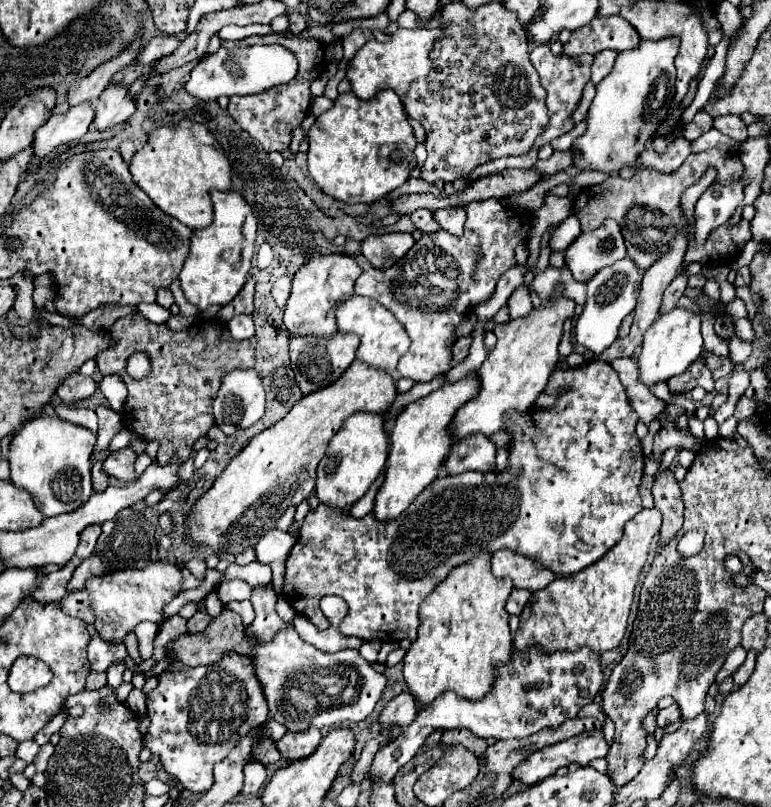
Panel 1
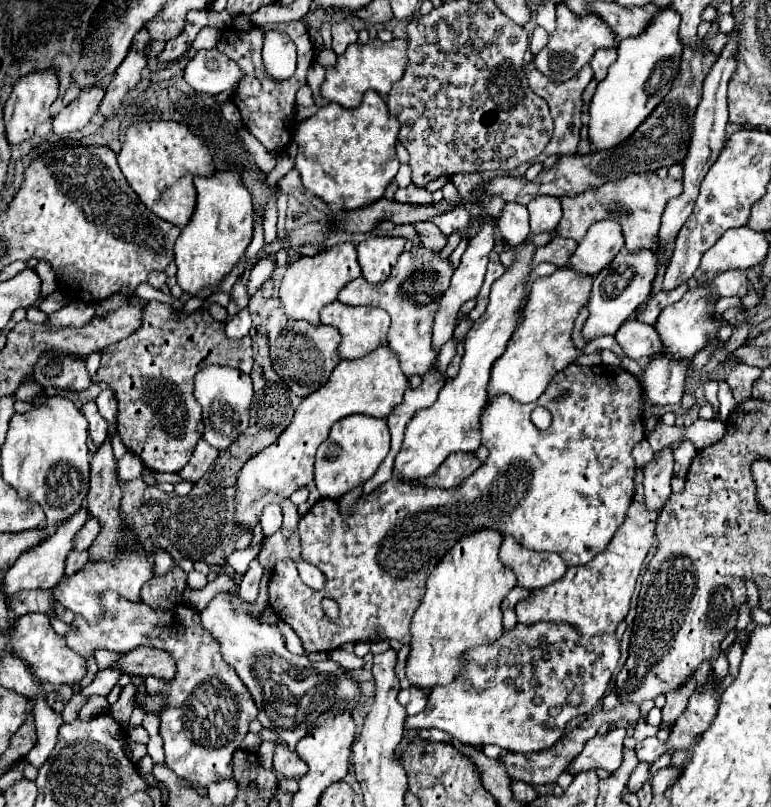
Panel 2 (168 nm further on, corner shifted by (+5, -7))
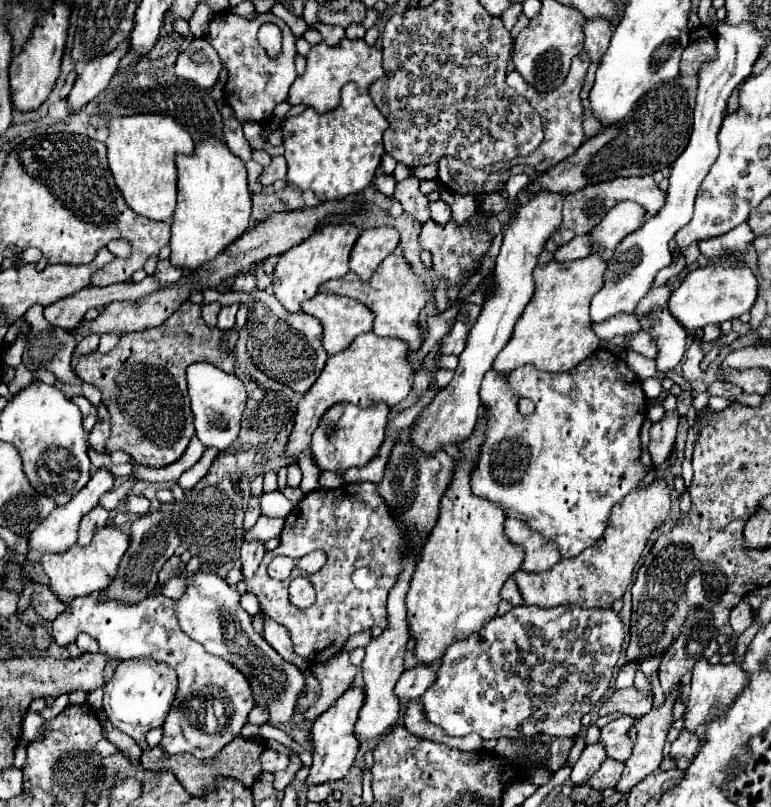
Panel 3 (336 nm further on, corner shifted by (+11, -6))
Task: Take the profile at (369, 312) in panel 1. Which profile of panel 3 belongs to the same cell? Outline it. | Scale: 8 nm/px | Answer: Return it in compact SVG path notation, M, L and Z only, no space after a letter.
M318 293L312 299L308 299L308 301L302 303L302 311L308 313L308 315L314 315L322 323L322 327L324 327L322 347L326 349L328 355L344 351L360 333L372 331L374 315L370 313L368 307L364 307L360 301L350 299L350 297L340 297L340 295L330 295L330 293Z

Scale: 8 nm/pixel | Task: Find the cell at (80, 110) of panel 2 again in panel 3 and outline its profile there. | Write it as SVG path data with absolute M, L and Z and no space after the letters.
M124 41L120 47L116 47L116 51L110 51L108 55L96 57L92 61L86 63L86 67L82 69L82 73L76 77L76 83L68 95L68 103L70 103L70 111L76 111L80 107L84 107L88 101L92 101L100 91L106 89L108 81L112 79L114 71L118 69L120 59L130 51L128 41Z

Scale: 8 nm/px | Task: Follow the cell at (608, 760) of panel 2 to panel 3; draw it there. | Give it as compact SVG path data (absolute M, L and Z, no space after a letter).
M620 715L618 719L614 719L602 727L600 741L604 743L608 757L618 759L618 761L626 761L632 755L634 741L628 733L634 727L634 721L636 719L630 715Z

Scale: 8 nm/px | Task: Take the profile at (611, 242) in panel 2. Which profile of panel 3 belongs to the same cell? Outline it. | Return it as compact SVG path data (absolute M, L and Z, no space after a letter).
M624 201L612 207L608 215L602 219L602 223L590 233L596 253L610 253L616 249L616 245L624 239L624 235L630 235L646 221L644 207L638 207L638 203Z

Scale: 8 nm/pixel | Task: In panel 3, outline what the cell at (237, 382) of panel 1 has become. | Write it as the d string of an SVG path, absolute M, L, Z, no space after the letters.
M192 363L186 369L188 395L192 401L196 435L204 445L212 445L220 451L228 449L240 433L240 419L246 407L246 389L234 373L224 373L210 363Z

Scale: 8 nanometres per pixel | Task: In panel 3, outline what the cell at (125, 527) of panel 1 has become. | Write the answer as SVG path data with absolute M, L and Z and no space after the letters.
M98 405L98 423L94 425L94 429L88 435L88 443L92 449L96 449L98 453L104 453L104 443L110 437L110 417L108 417L108 409L104 405Z

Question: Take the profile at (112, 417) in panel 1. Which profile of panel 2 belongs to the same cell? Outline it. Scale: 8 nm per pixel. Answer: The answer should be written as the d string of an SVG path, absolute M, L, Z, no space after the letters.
M86 402L86 404L82 406L82 414L86 416L86 420L88 420L88 424L90 424L88 432L90 432L92 440L94 440L94 446L100 448L100 446L104 444L106 436L108 436L108 422L100 416L100 412L98 412L98 408L96 408L96 402Z

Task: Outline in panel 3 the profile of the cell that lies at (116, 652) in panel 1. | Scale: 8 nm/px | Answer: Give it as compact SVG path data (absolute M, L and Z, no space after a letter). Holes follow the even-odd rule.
M92 595L76 597L68 611L64 611L52 623L52 637L64 647L84 631L98 641L100 653L110 659L123 661L130 657L152 657L156 661L168 663L178 673L178 693L176 703L172 703L172 711L164 721L164 737L160 747L170 755L186 751L196 759L210 759L240 735L240 729L248 723L248 713L254 707L254 697L248 677L244 677L228 661L208 655L200 643L194 643L180 631L174 615L174 603L176 601L166 597L146 597L138 605L124 605L118 601L96 603ZM208 701L212 703L214 715L218 719L216 731L208 731L206 727Z

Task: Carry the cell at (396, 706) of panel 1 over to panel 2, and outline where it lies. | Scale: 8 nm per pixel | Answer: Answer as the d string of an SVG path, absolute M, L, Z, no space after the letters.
M406 688L398 694L398 702L406 708L408 716L414 716L418 712L422 712L422 708L426 706L426 690L422 688Z

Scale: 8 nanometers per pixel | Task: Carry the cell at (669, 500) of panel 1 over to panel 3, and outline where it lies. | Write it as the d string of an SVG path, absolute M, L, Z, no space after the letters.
M666 411L664 417L656 423L652 423L650 427L650 445L648 445L648 453L652 455L652 461L656 465L662 465L672 449L674 449L674 441L676 441L676 429L678 429L678 411Z

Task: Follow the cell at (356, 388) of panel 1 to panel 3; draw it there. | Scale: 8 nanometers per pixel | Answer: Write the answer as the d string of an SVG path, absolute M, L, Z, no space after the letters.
M374 333L358 335L352 345L326 361L324 371L316 379L316 383L308 389L308 393L298 403L296 425L288 441L286 455L300 455L310 447L312 431L318 427L320 417L328 407L338 401L352 401L360 407L370 405L372 401L384 401L390 407L404 401L412 389L414 367L408 359L408 347L404 347L402 339L380 339Z

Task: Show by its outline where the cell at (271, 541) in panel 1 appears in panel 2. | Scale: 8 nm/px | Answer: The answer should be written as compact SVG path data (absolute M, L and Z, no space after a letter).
M270 504L264 508L264 514L262 514L262 530L264 530L264 536L272 536L276 530L280 530L282 526L282 508L278 504Z

